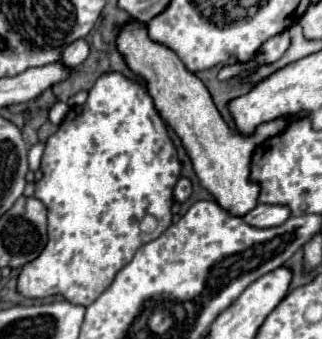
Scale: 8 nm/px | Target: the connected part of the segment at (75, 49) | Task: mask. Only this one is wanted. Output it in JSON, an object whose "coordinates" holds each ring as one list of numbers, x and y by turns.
{"coordinates":[[78,39,64,49,64,55,60,61,68,67,76,67,76,65,84,63,88,59,88,55,90,55,90,45,86,43,86,39]]}

